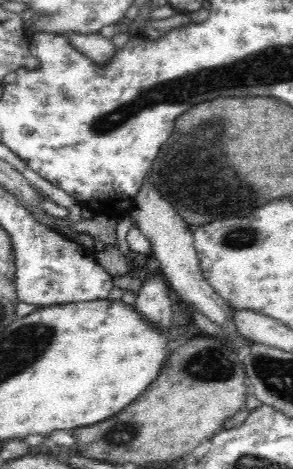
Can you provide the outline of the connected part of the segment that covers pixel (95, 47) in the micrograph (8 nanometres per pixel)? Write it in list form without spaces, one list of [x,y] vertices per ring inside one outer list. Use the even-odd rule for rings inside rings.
[[[72,32],[66,34],[66,37],[76,50],[79,50],[81,54],[88,57],[96,65],[107,64],[116,49],[111,39],[102,36],[98,32],[89,34]]]

